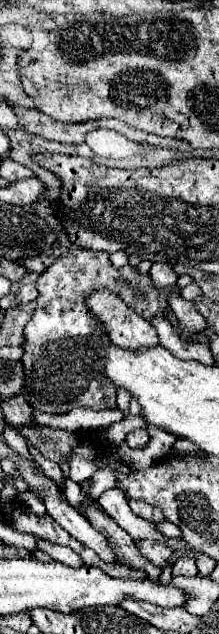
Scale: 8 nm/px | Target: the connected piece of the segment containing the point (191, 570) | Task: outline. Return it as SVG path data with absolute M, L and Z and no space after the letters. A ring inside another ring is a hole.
M178 558L176 564L172 566L172 574L174 576L196 576L198 574L196 562L192 558Z

